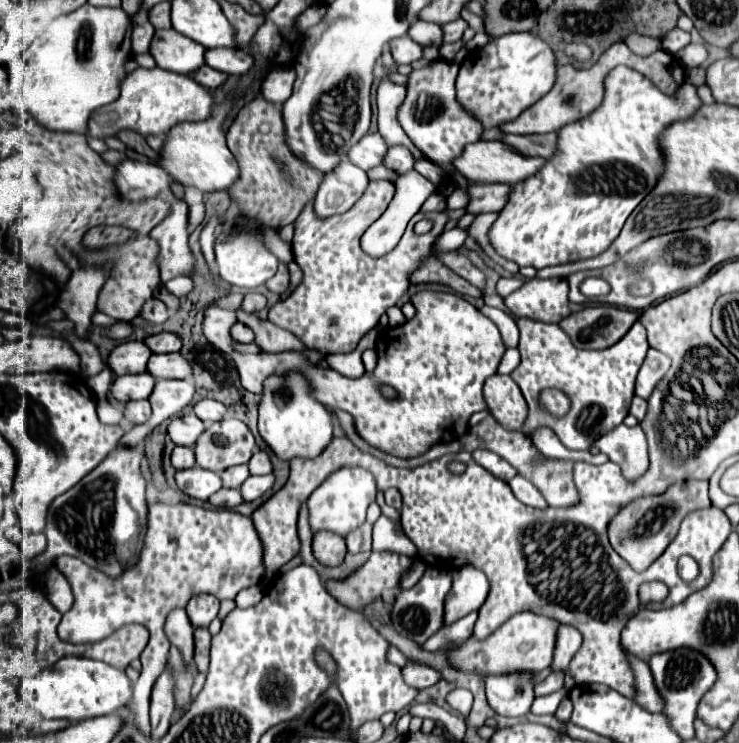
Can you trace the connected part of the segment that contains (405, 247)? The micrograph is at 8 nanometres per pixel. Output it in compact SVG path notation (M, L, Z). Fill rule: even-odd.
M372 181L362 195L362 199L346 213L320 219L314 215L312 203L296 219L296 233L292 241L294 261L304 271L304 281L288 299L276 301L268 309L268 319L278 327L292 331L308 349L316 349L322 355L332 353L350 353L356 349L358 341L378 325L378 319L390 305L396 305L402 293L408 289L408 275L418 267L418 263L430 255L436 255L448 265L454 273L470 281L472 285L484 289L484 275L476 269L464 255L450 251L440 253L434 249L438 235L442 233L448 217L444 213L416 213L406 233L394 251L384 257L370 257L360 249L362 233L386 211L394 195L392 181ZM420 219L430 219L432 229L424 235L414 233L414 225Z

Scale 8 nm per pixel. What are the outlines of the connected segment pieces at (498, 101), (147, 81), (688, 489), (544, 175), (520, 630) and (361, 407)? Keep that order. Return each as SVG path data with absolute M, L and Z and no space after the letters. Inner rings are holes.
M508 33L490 39L482 49L474 49L468 53L464 63L460 65L460 73L456 79L456 97L460 99L460 105L464 105L464 109L474 115L474 119L480 119L484 129L492 129L500 127L502 123L514 121L524 109L544 97L552 89L554 79L556 59L552 49L542 39L538 39L534 33Z
M138 67L136 71L124 77L124 83L120 85L120 97L116 99L116 103L96 109L96 113L118 113L118 121L112 121L108 125L98 125L94 119L90 119L88 129L92 137L116 135L122 129L134 129L140 135L150 135L150 133L160 135L160 133L168 133L168 129L176 123L208 119L212 113L212 97L208 89L204 89L194 79L190 79L190 75L164 71L160 67L154 69Z
M680 481L674 483L666 493L658 497L642 497L634 503L620 509L620 513L610 521L608 537L614 547L614 551L634 569L644 571L650 567L658 555L664 553L664 549L670 545L670 541L676 537L678 527L682 519L696 509L710 507L708 499L708 481Z
M614 67L604 79L604 101L600 107L592 115L562 127L558 131L556 151L548 163L536 171L536 175L512 187L508 203L502 207L498 219L488 231L494 251L520 267L532 265L536 269L600 255L618 237L628 215L654 189L658 177L662 175L664 165L658 145L660 133L670 123L690 117L698 107L700 99L696 95L696 87L690 83L682 83L676 95L664 95L638 71L630 67Z
M529 611L520 612L500 626L487 640L468 637L464 643L454 645L448 651L448 663L452 663L454 669L460 669L464 673L476 671L482 677L484 675L506 675L508 671L540 673L552 663L556 631L558 631L558 623L554 619L548 619L548 617Z
M422 293L422 295L412 295L410 301L416 307L414 319L410 319L398 327L382 329L382 333L378 335L378 341L376 341L378 365L372 373L364 373L358 379L348 379L348 377L336 373L334 369L312 367L306 363L306 359L302 355L292 353L292 351L278 353L278 355L266 355L266 353L242 355L242 353L236 353L230 345L232 343L230 327L236 321L236 315L234 315L236 309L222 309L222 307L216 307L214 302L211 303L204 313L202 329L204 329L206 339L214 347L232 355L244 389L248 389L252 393L262 393L264 379L268 375L284 375L284 371L300 371L312 383L312 391L316 391L316 399L320 399L324 405L330 405L334 409L342 409L342 411L352 415L352 419L356 423L356 433L368 445L372 445L372 447L376 447L388 455L394 455L394 457L412 459L412 457L424 455L436 443L450 443L450 441L460 439L468 433L468 419L472 417L472 413L486 409L482 385L484 385L486 377L496 373L498 363L500 363L506 349L504 349L498 327L488 317L484 317L474 305L470 305L466 299L464 299L464 303L436 303L436 295L424 295ZM448 315L450 315L450 325L438 325ZM380 385L392 387L396 391L396 397L394 399L384 397L380 391Z

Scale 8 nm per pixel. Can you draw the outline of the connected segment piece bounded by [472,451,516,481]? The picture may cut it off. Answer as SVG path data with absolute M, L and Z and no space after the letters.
M474 451L472 457L474 457L476 463L480 463L482 467L486 467L488 471L492 471L496 477L500 477L504 481L510 481L516 475L512 465L508 465L502 457L498 457L498 455L490 453L490 451Z

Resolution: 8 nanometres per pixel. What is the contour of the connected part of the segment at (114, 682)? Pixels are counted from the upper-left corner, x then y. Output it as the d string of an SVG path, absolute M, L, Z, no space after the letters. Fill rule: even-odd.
M68 655L54 663L44 673L34 679L26 679L20 685L20 699L28 703L44 719L66 719L70 723L84 721L90 717L100 717L122 709L132 697L130 679L124 671L94 659L80 655Z

